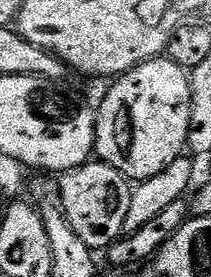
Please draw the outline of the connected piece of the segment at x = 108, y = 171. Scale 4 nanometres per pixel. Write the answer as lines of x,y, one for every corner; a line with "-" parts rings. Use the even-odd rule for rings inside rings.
89,162
63,173
59,180
60,205
64,208
64,214
74,234
78,234
78,238
82,238
88,248
106,250
115,240
120,239
134,191
128,177
114,170
109,164

